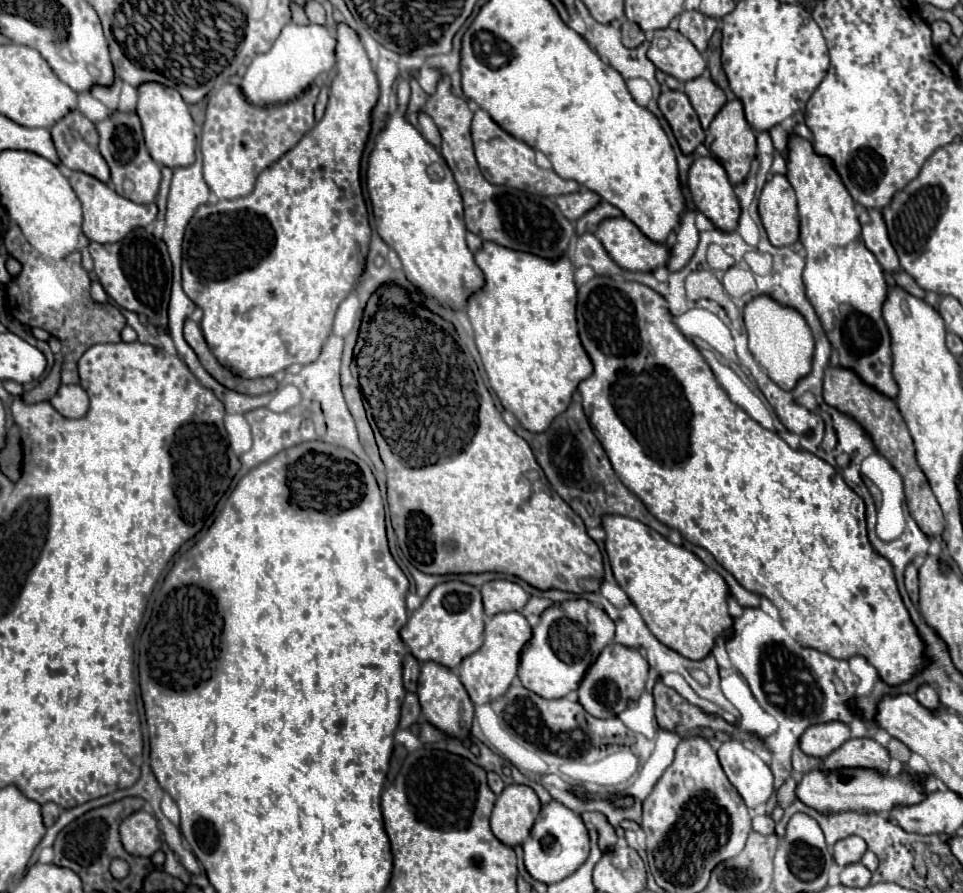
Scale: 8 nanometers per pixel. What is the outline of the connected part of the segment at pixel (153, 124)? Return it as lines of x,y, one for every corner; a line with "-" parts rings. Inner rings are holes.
145,82
137,88
139,100
137,100
137,116
143,126
143,136
149,154
153,156
155,162
169,166
169,168
179,168
179,166
189,166
195,160
195,122
189,114
189,106
181,98
181,94
173,88
167,88
159,82

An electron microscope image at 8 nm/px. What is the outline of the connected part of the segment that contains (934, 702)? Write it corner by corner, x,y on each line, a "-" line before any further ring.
921,686
921,688
917,690
915,698
917,698
917,702
919,702
921,706
925,706
929,712
937,712
937,710
939,710
939,696
937,696
935,688
931,688
931,686

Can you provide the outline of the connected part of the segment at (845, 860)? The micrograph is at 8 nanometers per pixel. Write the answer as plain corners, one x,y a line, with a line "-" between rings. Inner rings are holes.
849,836
849,838
839,840
835,844
833,858
839,866
847,866
847,864
853,864
853,862
859,862
863,858
865,850
867,850
865,840
861,840
859,836

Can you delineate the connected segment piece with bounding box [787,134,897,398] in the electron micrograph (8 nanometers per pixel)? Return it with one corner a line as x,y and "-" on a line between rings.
789,134
787,140
787,178
797,194
801,244
807,250
803,282
825,334
839,352
839,364
855,370
865,384
895,398
897,384
891,378
889,330
881,316
881,304
887,298
887,282
883,268
861,238
855,202
831,158
815,154
813,144
797,134

